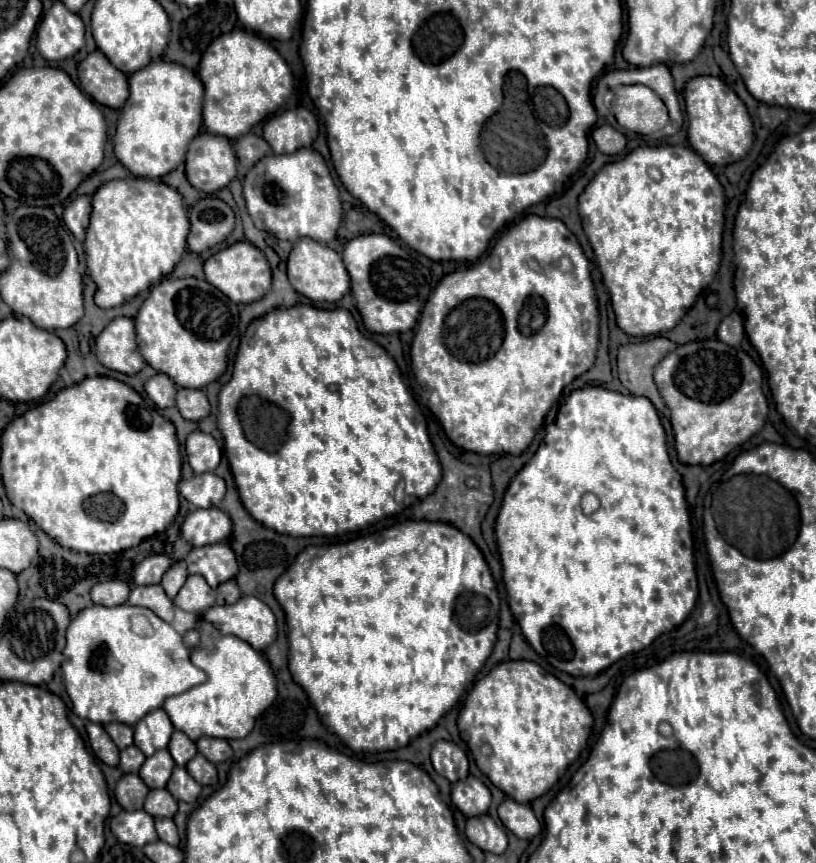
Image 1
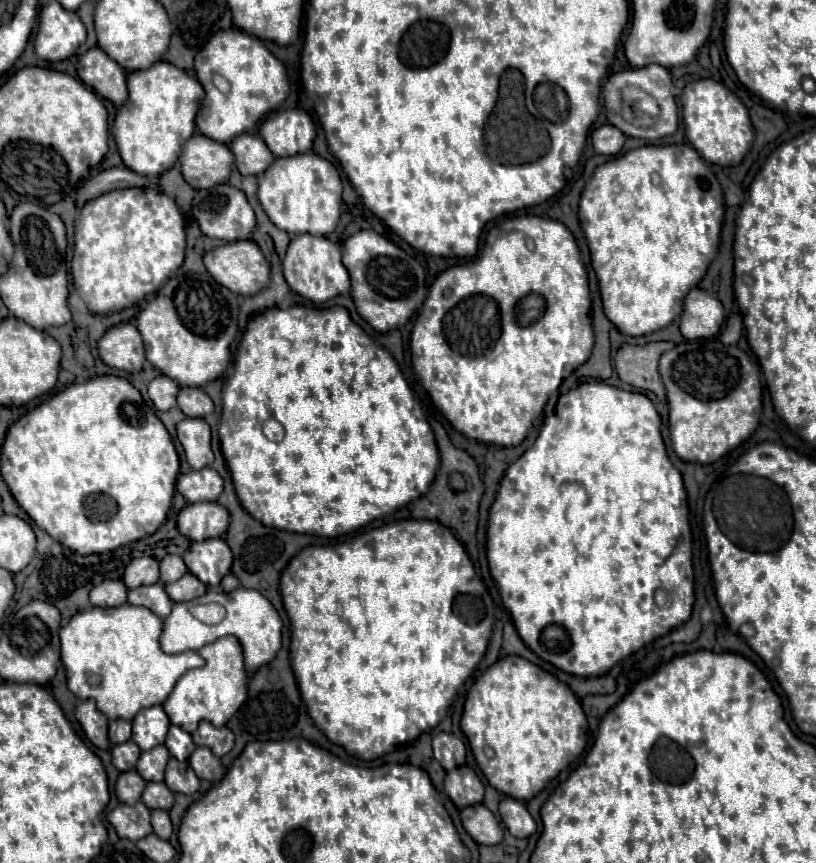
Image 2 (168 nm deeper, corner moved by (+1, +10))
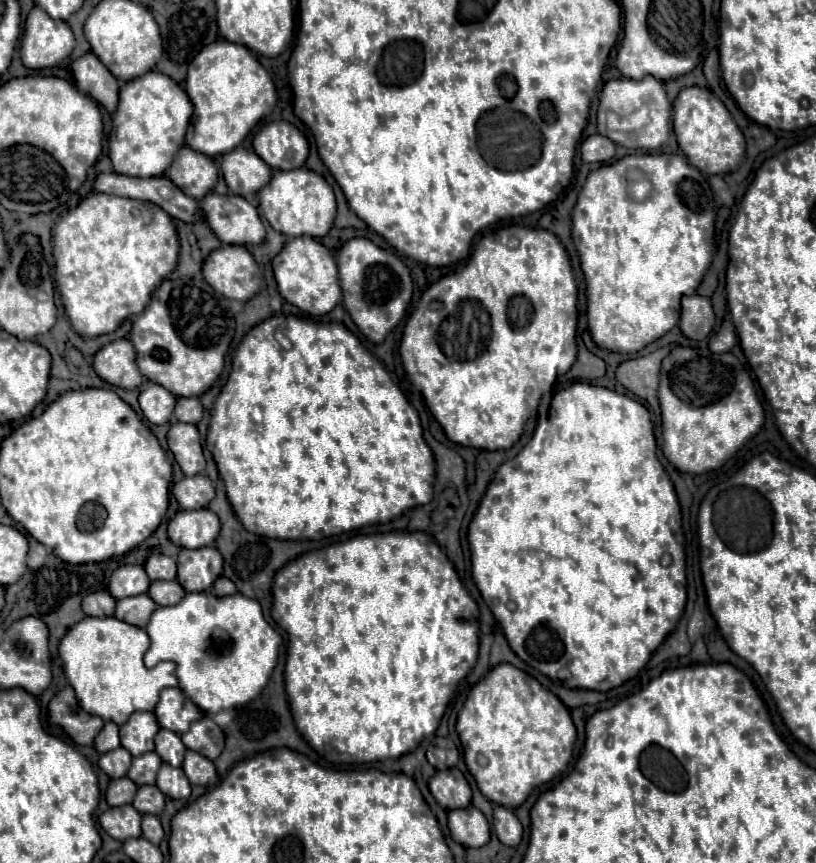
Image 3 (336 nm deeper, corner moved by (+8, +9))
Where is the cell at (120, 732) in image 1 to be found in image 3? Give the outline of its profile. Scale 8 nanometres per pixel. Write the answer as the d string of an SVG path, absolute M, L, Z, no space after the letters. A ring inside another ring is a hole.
M107 722L99 732L99 736L95 738L95 750L99 754L105 754L115 748L119 748L119 726L113 722Z

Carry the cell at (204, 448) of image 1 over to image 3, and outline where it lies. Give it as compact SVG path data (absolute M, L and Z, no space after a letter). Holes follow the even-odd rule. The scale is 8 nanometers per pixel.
M175 422L169 428L167 444L185 476L203 472L205 456L203 456L203 448L201 448L201 436L193 424Z

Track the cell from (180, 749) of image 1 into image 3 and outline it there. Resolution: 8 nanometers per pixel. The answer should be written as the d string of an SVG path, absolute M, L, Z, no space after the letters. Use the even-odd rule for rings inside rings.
M161 728L155 736L155 752L159 754L159 758L169 764L169 766L175 766L179 768L181 762L183 762L183 756L185 756L185 746L181 742L181 738L171 732L171 730L165 730Z

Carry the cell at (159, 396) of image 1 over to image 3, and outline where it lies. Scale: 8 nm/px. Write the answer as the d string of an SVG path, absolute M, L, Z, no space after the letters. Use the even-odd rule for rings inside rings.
M149 384L141 394L139 394L139 406L143 410L143 416L151 424L167 424L173 420L173 408L175 408L175 396L165 390L159 384Z

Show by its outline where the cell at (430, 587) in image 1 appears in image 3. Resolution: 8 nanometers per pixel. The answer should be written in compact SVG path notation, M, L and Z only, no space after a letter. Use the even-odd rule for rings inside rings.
M389 532L355 536L346 541L332 544L321 550L301 554L275 574L273 582L273 620L287 632L289 650L285 664L285 690L289 696L289 706L293 722L301 736L311 744L311 748L333 764L367 764L385 758L399 758L413 752L425 736L435 734L439 720L447 708L451 694L457 684L467 676L477 660L479 650L479 608L469 592L463 588L453 564L447 560L437 542L425 532Z

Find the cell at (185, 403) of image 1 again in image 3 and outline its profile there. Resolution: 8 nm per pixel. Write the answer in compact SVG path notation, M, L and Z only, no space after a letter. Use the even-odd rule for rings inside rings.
M177 398L175 416L179 422L197 424L203 418L203 406L201 406L199 398Z

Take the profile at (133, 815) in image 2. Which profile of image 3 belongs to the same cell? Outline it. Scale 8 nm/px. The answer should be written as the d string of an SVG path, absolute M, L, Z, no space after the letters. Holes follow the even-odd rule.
M131 806L109 808L99 816L101 828L115 840L129 840L141 836L141 814Z

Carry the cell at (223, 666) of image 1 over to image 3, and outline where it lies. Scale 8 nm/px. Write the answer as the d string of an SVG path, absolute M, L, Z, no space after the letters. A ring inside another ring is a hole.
M165 688L159 694L159 702L153 714L157 716L161 728L167 728L175 734L187 732L191 722L201 718L197 706L179 688Z

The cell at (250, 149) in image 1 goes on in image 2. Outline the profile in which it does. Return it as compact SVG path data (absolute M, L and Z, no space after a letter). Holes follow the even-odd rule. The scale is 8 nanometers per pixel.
M242 133L242 137L236 137L230 143L230 149L236 157L234 163L242 175L260 175L274 161L274 155L270 149L266 149L262 137L252 133Z

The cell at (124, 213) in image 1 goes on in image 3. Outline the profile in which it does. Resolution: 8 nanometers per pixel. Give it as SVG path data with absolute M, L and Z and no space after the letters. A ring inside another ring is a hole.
M91 192L75 210L63 213L57 221L53 228L55 280L61 292L65 314L73 330L83 338L97 338L101 334L115 332L115 328L127 318L143 312L153 290L177 266L179 240L173 218L151 202Z

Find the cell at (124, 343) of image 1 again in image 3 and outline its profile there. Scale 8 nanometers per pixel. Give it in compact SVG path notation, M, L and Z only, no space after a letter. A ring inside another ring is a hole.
M127 338L115 340L101 348L95 354L93 368L101 380L125 390L133 390L143 382L135 362L135 348Z

